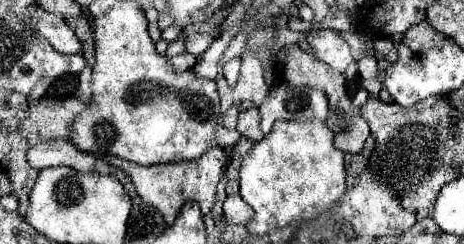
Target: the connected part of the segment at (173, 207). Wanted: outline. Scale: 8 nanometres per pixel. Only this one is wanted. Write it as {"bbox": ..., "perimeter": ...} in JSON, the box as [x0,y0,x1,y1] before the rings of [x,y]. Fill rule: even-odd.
{"bbox":[106,146,228,226],"perimeter":[[[212,146],[208,148],[198,160],[188,160],[188,162],[172,162],[172,164],[158,164],[158,166],[140,166],[140,164],[134,164],[134,162],[126,162],[126,160],[120,160],[116,156],[108,156],[106,158],[112,166],[118,166],[122,168],[126,174],[130,174],[134,186],[136,186],[136,192],[140,194],[140,198],[152,206],[156,206],[166,224],[172,226],[180,208],[188,202],[188,200],[194,200],[200,204],[200,210],[202,214],[210,214],[212,206],[214,206],[214,200],[216,200],[216,186],[220,182],[220,176],[226,168],[226,162],[228,162],[228,156],[224,154],[222,148],[218,146]]]}

